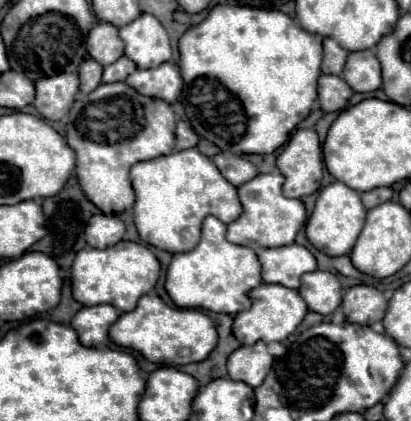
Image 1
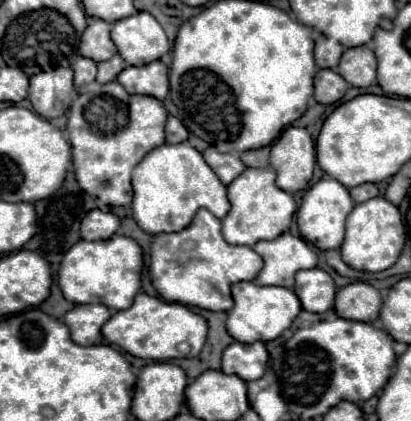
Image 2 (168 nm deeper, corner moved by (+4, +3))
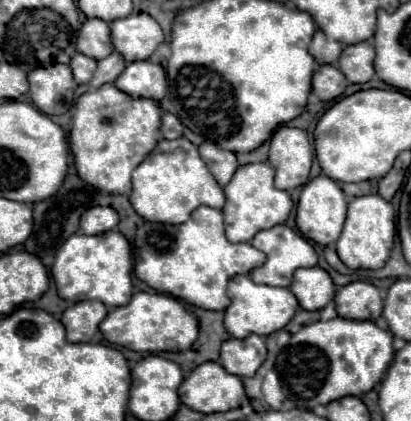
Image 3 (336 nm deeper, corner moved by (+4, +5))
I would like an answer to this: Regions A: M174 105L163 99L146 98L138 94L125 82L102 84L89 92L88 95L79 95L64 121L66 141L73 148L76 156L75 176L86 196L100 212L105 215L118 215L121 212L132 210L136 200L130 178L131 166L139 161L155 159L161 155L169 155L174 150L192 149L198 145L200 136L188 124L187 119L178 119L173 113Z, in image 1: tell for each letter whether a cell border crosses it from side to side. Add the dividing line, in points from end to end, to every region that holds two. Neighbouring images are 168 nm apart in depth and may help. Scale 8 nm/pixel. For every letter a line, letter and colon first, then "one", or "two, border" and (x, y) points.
A: two, border (177, 118), (174, 132), (176, 149)

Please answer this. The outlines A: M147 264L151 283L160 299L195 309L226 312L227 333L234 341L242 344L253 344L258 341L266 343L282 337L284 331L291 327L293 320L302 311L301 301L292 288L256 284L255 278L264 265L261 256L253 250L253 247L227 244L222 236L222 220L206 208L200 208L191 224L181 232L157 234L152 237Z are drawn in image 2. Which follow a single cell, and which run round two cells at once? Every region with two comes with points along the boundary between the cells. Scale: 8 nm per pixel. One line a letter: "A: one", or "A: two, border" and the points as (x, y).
A: two, border (254, 281), (241, 280), (235, 282), (230, 287), (233, 305), (227, 312)

